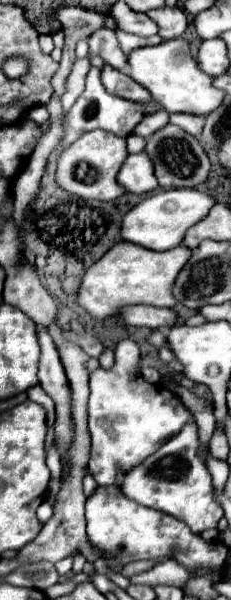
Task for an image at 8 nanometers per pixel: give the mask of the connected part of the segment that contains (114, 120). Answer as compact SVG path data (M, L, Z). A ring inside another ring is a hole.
M90 67L90 73L86 77L86 89L84 93L76 99L76 103L72 105L72 109L66 113L66 121L64 121L64 135L62 135L62 141L60 141L60 147L66 149L68 145L72 145L80 135L84 135L86 131L92 131L92 129L106 129L106 131L112 131L116 133L118 137L128 137L134 127L150 113L158 111L160 105L156 101L148 101L148 103L136 103L136 101L126 101L122 97L116 97L116 95L110 95L102 83L100 83L100 69L96 67Z

